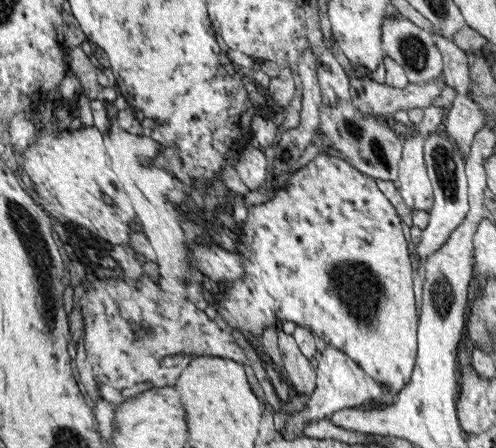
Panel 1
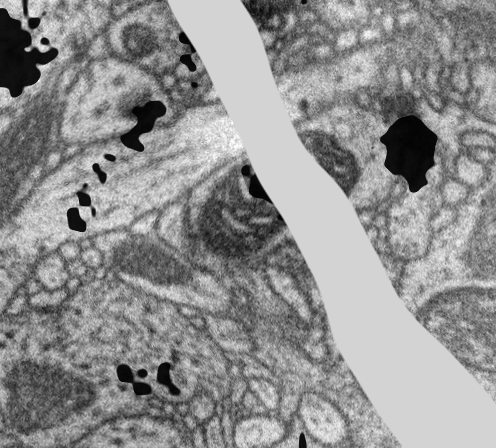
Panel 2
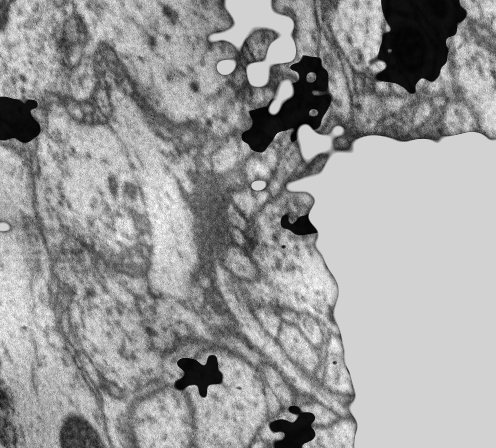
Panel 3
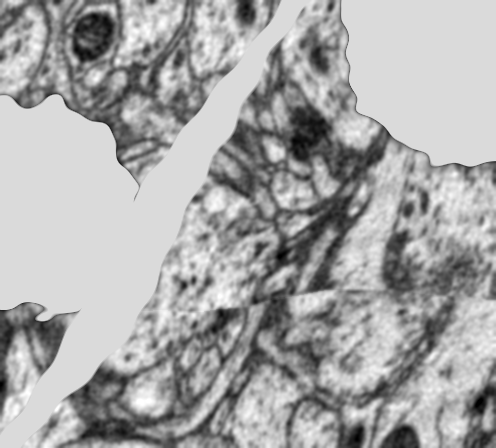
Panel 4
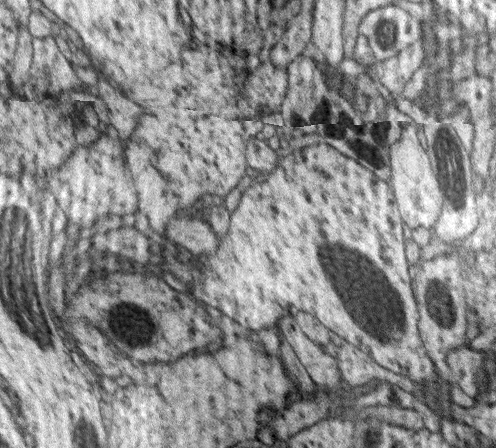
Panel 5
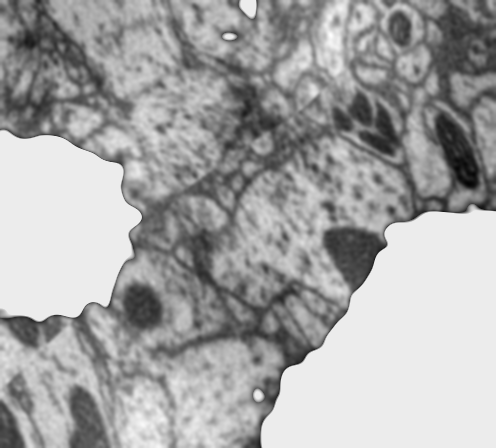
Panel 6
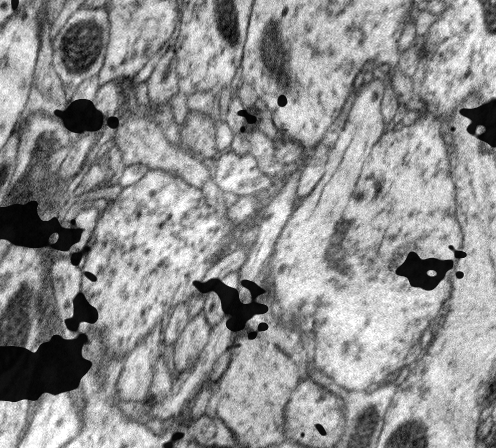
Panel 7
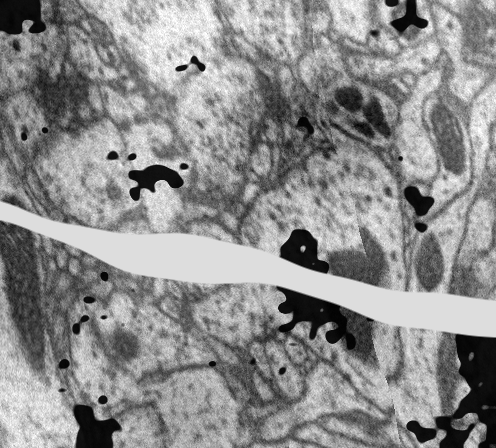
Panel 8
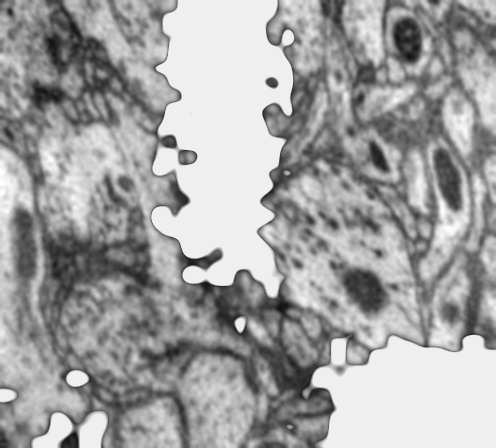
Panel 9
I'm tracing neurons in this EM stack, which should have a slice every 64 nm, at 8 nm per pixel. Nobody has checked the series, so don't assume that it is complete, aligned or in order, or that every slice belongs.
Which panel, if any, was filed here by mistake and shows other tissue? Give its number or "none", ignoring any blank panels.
2

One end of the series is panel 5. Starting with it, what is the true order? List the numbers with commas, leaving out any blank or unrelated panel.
5, 6, 8, 1, 9, 3, 4, 7

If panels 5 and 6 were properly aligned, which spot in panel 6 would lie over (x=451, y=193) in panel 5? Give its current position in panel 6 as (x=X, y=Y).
(x=461, y=172)

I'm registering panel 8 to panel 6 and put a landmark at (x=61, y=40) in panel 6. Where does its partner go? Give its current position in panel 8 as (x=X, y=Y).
(x=83, y=16)

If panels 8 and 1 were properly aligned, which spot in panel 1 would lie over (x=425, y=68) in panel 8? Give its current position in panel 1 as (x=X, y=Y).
(x=426, y=101)

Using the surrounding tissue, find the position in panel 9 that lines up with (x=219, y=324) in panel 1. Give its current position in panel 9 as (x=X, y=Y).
(x=213, y=310)

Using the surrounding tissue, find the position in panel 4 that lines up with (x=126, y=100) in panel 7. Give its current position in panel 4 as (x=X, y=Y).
(x=131, y=87)

